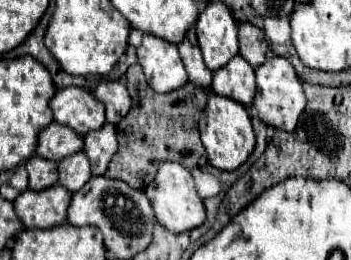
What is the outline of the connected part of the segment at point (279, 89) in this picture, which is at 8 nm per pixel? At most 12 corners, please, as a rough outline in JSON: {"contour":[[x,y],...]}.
{"contour":[[284,57],[258,69],[252,101],[260,121],[294,131],[306,107],[302,81]]}

